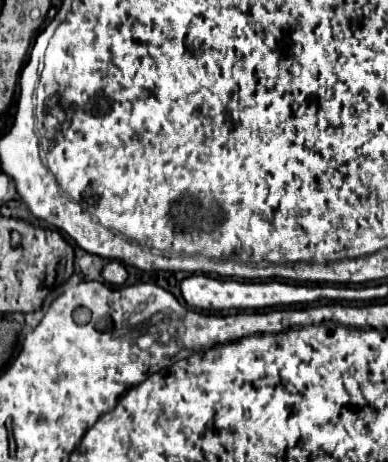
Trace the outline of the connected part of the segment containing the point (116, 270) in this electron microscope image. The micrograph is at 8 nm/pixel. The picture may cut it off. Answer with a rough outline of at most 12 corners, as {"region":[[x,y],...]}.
{"region":[[121,262],[103,268],[106,283],[121,286],[127,280],[127,268]]}

